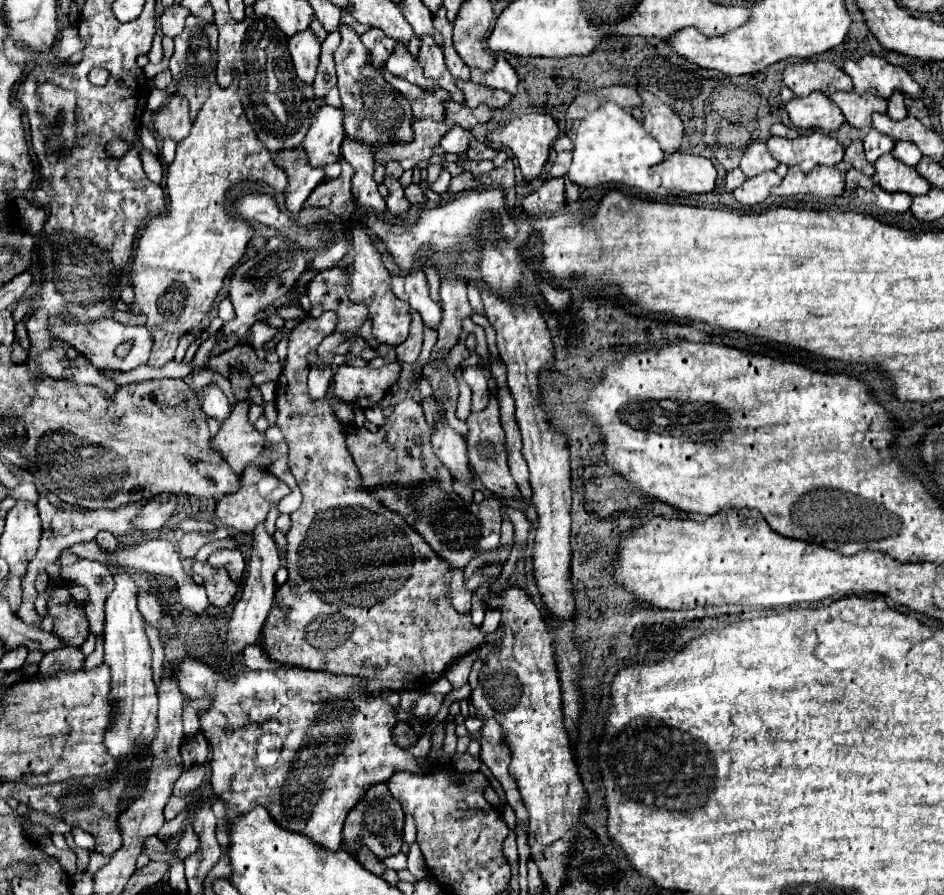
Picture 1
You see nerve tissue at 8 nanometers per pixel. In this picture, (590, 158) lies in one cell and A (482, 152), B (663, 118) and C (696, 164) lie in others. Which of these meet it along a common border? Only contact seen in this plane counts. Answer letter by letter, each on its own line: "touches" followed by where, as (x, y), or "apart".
A: apart
B: touches (652, 136)
C: touches (657, 164)

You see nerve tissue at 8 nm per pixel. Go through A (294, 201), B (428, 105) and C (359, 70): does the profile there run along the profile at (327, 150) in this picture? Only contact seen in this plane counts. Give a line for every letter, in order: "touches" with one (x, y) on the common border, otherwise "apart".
A: touches (308, 159)
B: apart
C: touches (342, 121)

